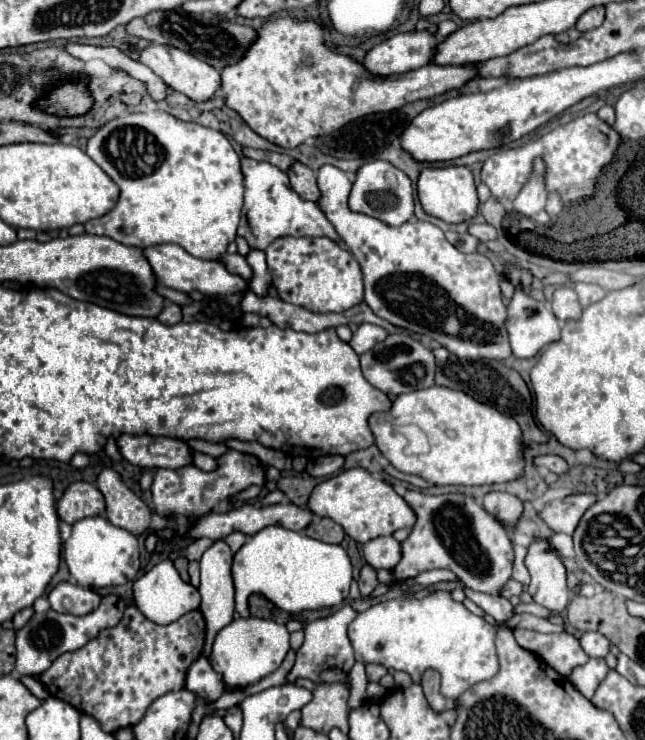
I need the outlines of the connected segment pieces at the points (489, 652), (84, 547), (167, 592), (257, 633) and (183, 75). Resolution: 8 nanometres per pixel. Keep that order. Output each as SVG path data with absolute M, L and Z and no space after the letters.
M433 592L417 600L387 600L357 614L349 624L349 640L359 662L375 662L385 668L405 670L413 682L421 680L427 668L441 674L441 694L457 700L477 682L491 680L499 672L495 652L495 626L471 614L463 604L453 602L449 592Z
M91 516L75 522L71 538L63 544L63 556L77 584L95 590L127 584L141 570L137 538L131 532L113 526L105 516Z
M169 558L159 560L155 566L147 568L133 584L133 598L135 598L135 606L143 612L145 618L153 620L155 624L171 624L175 620L179 620L183 614L197 610L201 604L201 594L199 590L181 580L181 576L177 574L173 562Z
M251 616L233 620L229 626L217 632L209 660L213 668L223 676L223 682L227 686L245 688L275 672L281 666L287 652L289 652L289 632L285 624Z
M149 44L147 48L141 50L141 58L139 58L145 66L149 66L157 76L163 78L163 82L167 86L171 86L177 92L183 92L185 96L189 96L195 102L207 102L215 96L215 92L221 88L221 74L209 66L207 62L195 58L193 54L181 52L179 48L165 48L163 44Z

